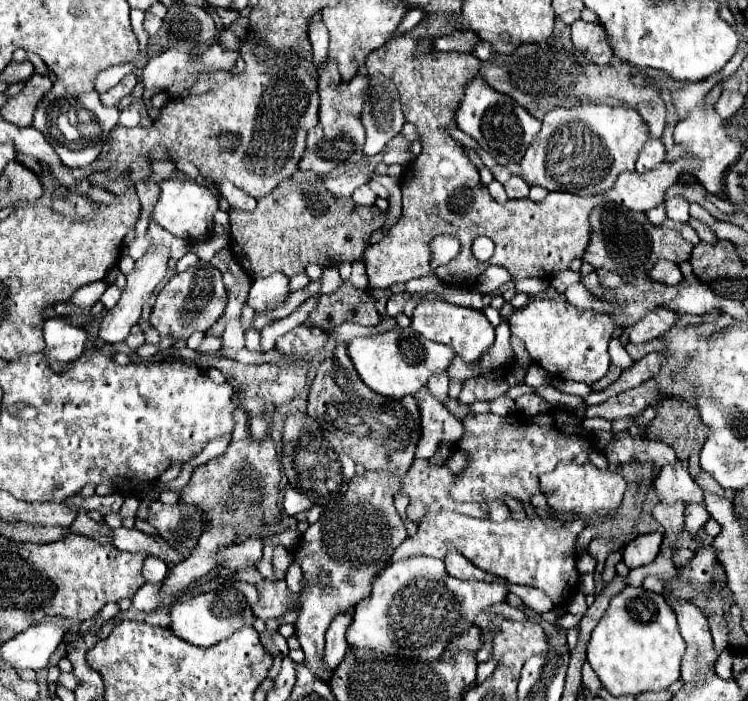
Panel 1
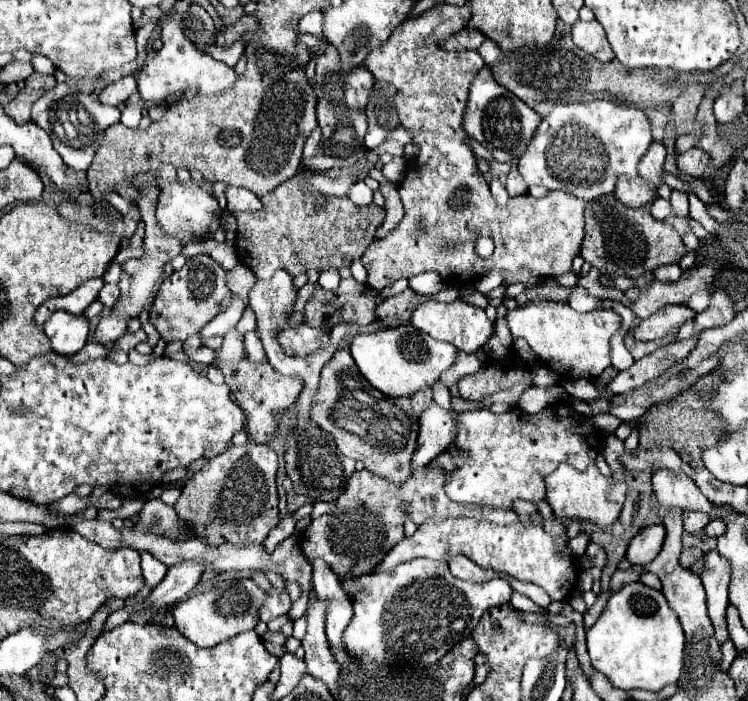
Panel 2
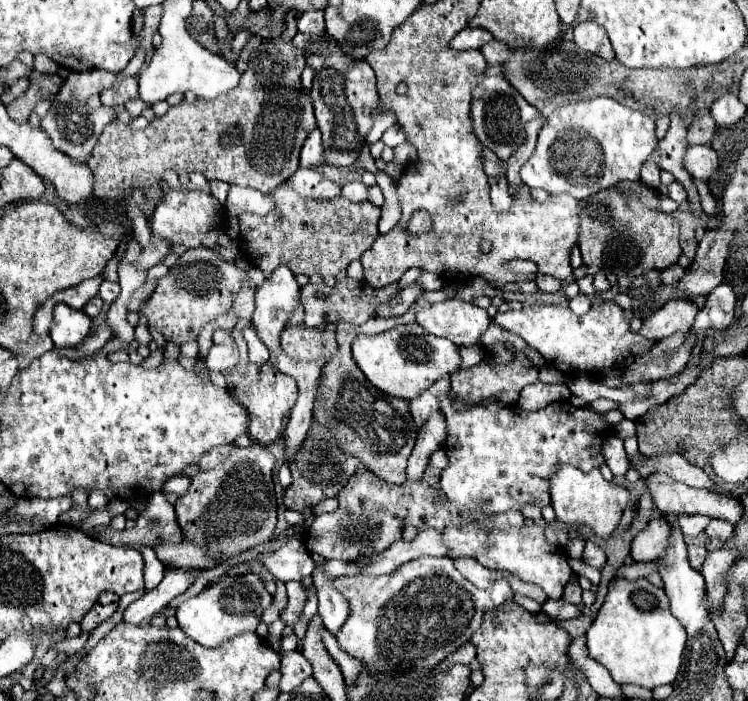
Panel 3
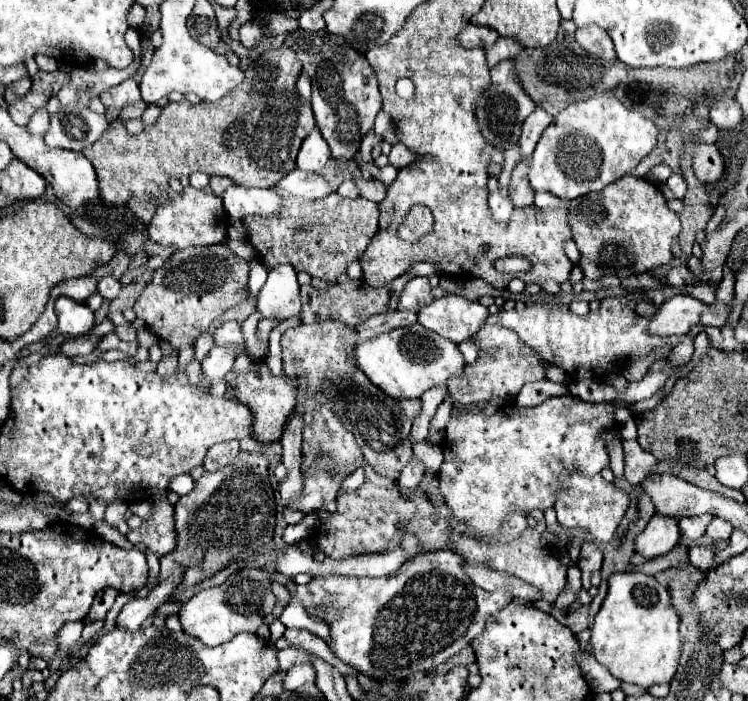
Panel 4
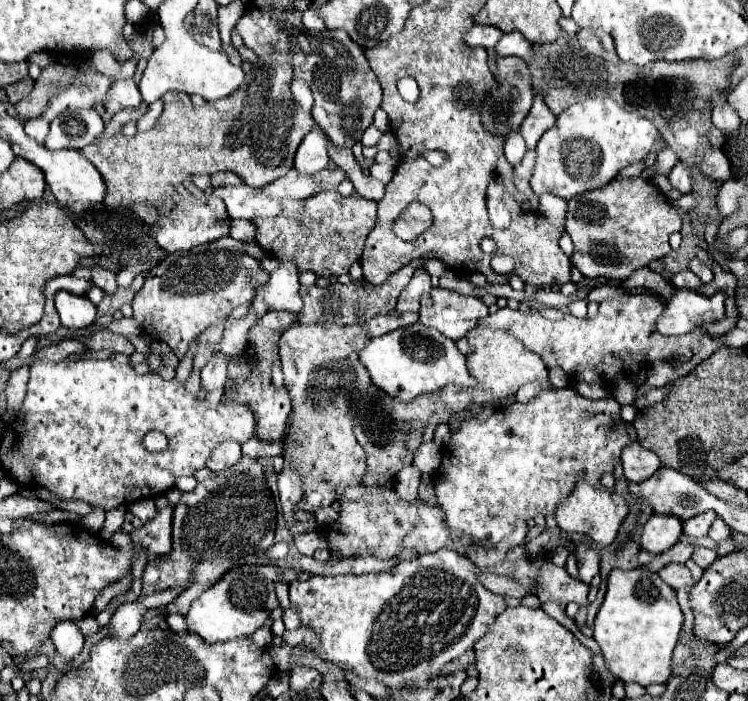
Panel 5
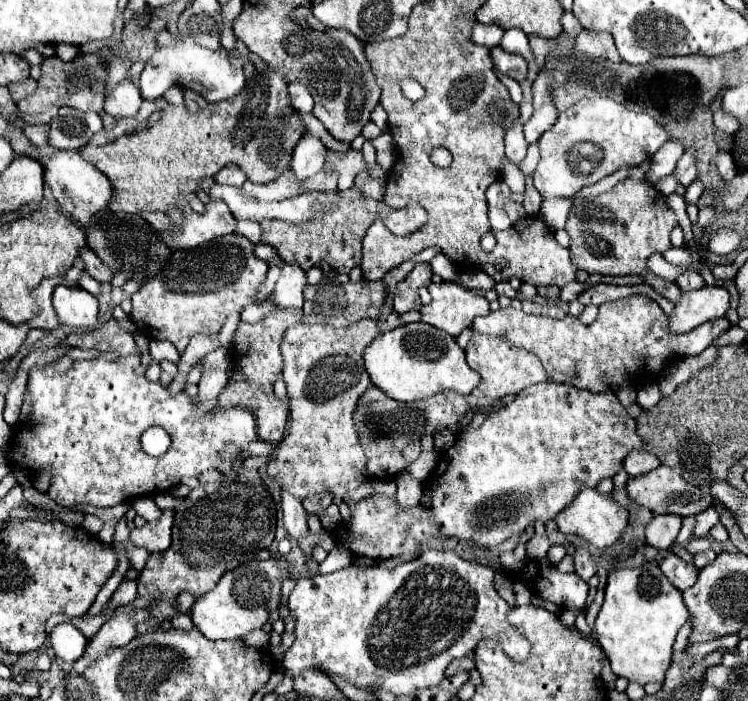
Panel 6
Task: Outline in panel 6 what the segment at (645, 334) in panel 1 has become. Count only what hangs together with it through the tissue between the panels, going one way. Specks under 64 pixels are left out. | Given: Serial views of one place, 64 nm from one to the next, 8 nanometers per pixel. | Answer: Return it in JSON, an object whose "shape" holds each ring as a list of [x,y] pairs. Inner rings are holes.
{"shape":[[[704,286],[700,290],[682,292],[674,304],[674,312],[668,316],[668,330],[674,334],[690,332],[708,320],[724,318],[728,308],[730,294],[724,286]]]}

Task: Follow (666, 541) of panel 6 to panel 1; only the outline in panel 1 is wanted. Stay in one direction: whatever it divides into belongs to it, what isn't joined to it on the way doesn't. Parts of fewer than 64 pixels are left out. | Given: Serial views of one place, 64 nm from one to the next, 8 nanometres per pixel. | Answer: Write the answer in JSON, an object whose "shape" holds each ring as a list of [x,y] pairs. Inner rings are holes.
{"shape":[[[654,532],[654,534],[644,534],[634,538],[622,552],[622,560],[624,564],[632,570],[638,566],[646,566],[648,562],[652,562],[658,556],[662,544],[662,534]]]}

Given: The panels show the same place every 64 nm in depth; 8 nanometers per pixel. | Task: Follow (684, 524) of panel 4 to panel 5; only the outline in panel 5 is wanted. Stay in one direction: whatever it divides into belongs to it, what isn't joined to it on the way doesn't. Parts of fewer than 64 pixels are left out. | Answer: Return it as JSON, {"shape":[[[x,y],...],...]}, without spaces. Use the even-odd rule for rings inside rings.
{"shape":[[[716,512],[698,514],[698,516],[694,516],[694,518],[684,520],[684,522],[682,522],[682,530],[684,530],[684,534],[690,536],[690,538],[702,538],[702,536],[706,536],[706,532],[708,532],[710,524],[714,522],[714,518],[716,518]]]}

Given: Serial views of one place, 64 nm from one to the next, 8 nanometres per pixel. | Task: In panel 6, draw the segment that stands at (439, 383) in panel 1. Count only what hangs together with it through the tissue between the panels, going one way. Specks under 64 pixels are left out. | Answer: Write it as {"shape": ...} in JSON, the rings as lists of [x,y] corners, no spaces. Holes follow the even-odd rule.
{"shape":[[[540,382],[540,384],[534,384],[534,388],[528,388],[524,392],[520,392],[516,396],[514,402],[510,402],[508,406],[492,412],[484,422],[482,426],[478,428],[466,428],[466,432],[460,436],[460,440],[454,442],[452,448],[448,448],[444,454],[442,454],[442,460],[438,464],[438,474],[432,476],[432,484],[428,486],[430,490],[430,510],[434,512],[436,516],[436,522],[440,524],[442,532],[448,534],[448,536],[456,536],[456,538],[464,538],[464,540],[470,540],[482,548],[494,548],[498,546],[500,542],[508,540],[512,534],[518,534],[522,532],[528,524],[536,522],[536,520],[550,520],[554,518],[562,508],[566,508],[572,498],[578,494],[578,490],[582,486],[598,486],[602,478],[608,478],[608,476],[614,476],[620,468],[622,468],[622,460],[626,458],[626,454],[632,450],[632,448],[644,448],[642,446],[642,440],[640,436],[636,434],[636,422],[634,418],[630,418],[624,410],[624,406],[618,402],[616,394],[614,392],[604,392],[604,394],[592,394],[588,390],[578,390],[570,384],[556,384],[556,382]]]}

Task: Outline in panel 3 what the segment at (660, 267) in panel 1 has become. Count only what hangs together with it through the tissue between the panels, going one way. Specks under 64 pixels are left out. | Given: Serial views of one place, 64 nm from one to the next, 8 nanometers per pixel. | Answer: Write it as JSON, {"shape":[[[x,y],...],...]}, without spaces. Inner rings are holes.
{"shape":[[[674,264],[670,268],[664,268],[664,272],[660,272],[660,280],[662,280],[662,284],[676,284],[684,276],[684,272],[686,272],[684,268]]]}

